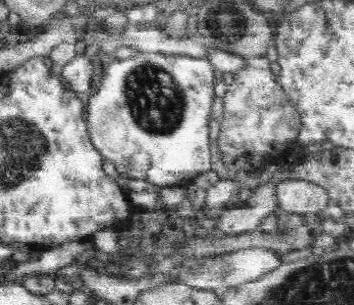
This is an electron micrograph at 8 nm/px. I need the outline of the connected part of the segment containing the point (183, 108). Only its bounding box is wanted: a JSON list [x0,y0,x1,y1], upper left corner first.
[85,51,218,187]

